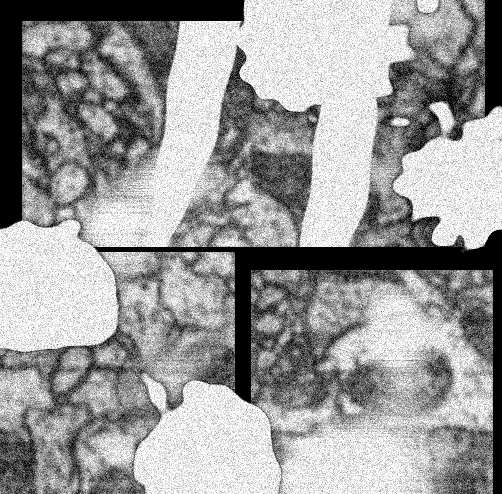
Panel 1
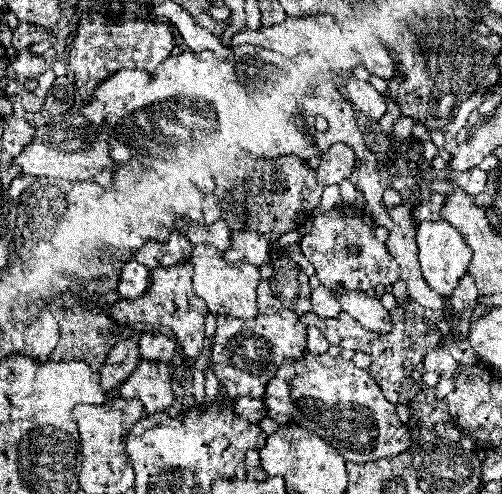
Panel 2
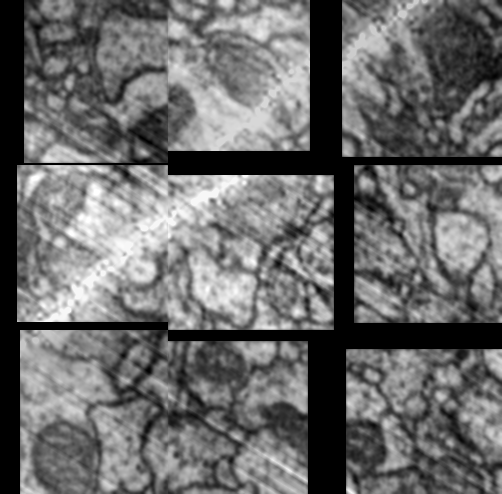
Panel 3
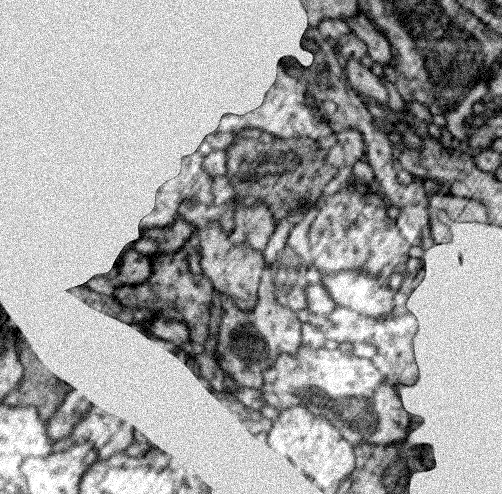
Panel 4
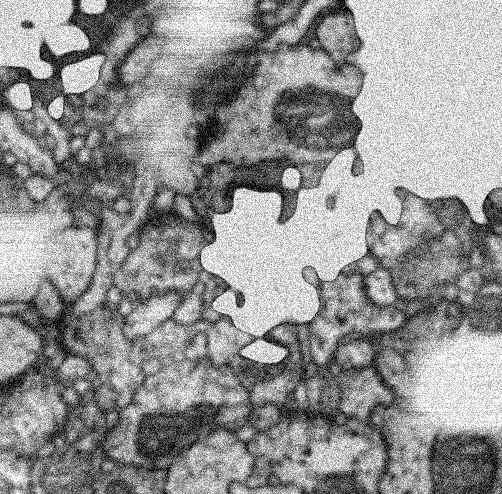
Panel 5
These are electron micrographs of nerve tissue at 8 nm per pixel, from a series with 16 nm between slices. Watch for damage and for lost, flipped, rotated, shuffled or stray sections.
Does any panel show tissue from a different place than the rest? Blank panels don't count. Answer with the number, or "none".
none

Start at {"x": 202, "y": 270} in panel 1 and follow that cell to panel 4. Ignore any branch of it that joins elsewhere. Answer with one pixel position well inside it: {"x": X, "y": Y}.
{"x": 257, "y": 227}

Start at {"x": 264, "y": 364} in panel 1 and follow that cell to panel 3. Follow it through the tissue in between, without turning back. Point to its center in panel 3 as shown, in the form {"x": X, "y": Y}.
{"x": 54, "y": 102}

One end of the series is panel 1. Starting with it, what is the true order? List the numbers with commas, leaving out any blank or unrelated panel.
1, 2, 5, 3, 4

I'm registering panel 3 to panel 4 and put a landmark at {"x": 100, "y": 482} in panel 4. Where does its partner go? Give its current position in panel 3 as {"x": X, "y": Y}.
{"x": 163, "y": 435}

